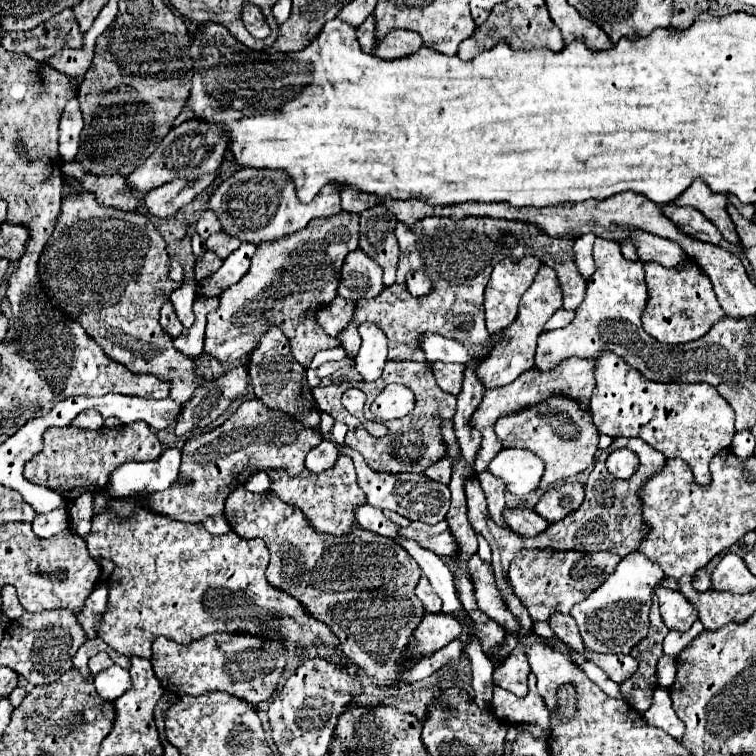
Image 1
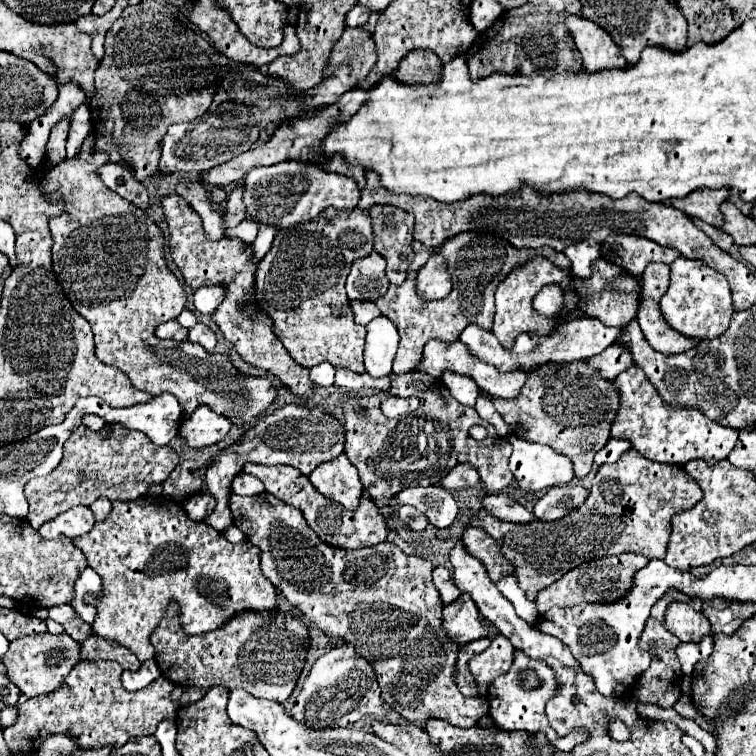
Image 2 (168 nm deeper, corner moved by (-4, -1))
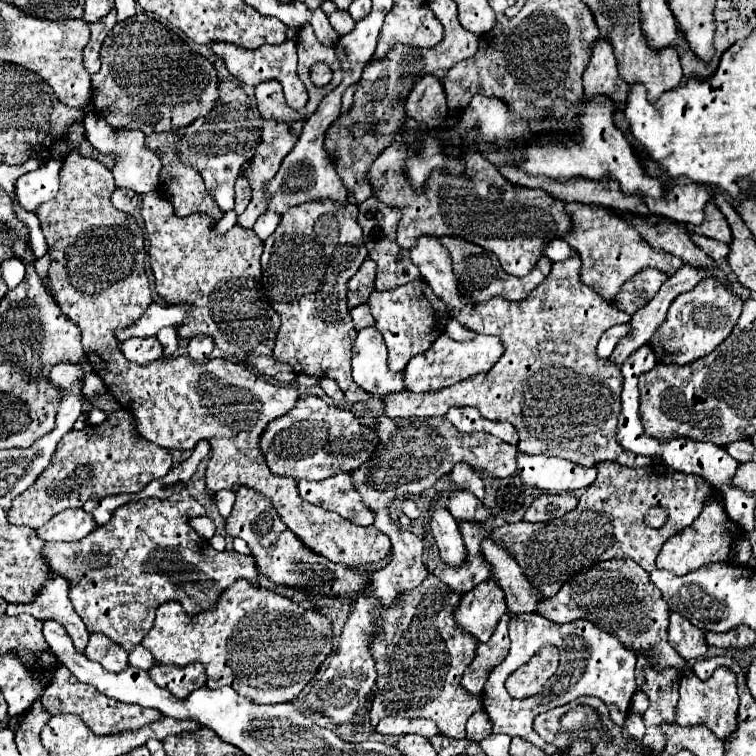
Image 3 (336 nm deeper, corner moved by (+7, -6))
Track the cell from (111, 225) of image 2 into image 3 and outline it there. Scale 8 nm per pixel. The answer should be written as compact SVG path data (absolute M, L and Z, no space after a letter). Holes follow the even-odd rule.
M72 151L72 155L68 155L60 169L60 191L52 201L40 205L38 219L46 235L48 251L52 251L52 291L56 291L56 301L60 309L82 329L82 345L90 359L90 365L94 367L94 373L104 381L106 389L114 395L120 407L128 409L134 415L136 427L140 429L138 433L160 447L180 451L194 449L198 441L206 439L210 443L206 487L210 491L220 491L232 485L248 485L250 489L266 495L274 503L276 511L290 527L290 531L316 555L348 567L360 567L386 559L392 553L392 543L376 527L354 525L338 513L324 511L302 501L294 479L278 477L268 469L266 459L260 451L260 435L270 421L286 415L290 409L296 407L300 389L294 383L276 385L256 375L248 367L232 363L228 359L192 363L192 359L188 357L172 357L152 361L148 365L136 365L122 355L114 331L118 331L120 327L128 327L132 319L138 319L148 309L148 303L152 303L152 291L144 271L144 233L132 215L122 213L112 205L110 195L114 193L114 189L114 177L106 167L100 167L100 163L92 163L92 159L84 159L76 155L76 151Z

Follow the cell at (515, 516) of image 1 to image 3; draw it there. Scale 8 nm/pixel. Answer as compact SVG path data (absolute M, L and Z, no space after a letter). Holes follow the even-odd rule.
M454 491L448 497L446 507L454 519L460 521L486 521L490 517L490 511L482 505L482 501L468 491Z

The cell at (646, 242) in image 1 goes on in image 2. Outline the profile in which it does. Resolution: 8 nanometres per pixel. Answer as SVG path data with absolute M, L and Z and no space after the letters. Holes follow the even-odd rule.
M687 256L675 258L669 268L671 280L675 284L671 284L667 294L661 298L661 310L669 326L685 336L697 336L703 340L711 340L723 334L723 330L727 330L727 320L733 314L727 278L723 278L723 274L717 270L711 270L705 262Z

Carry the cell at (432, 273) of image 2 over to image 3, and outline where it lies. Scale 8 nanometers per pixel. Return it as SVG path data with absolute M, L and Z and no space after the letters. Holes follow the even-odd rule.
M420 235L416 245L410 249L412 263L420 269L424 281L432 287L436 297L446 301L448 313L466 329L480 335L496 335L502 339L506 353L502 359L488 371L488 375L468 377L462 383L456 383L444 391L432 393L400 393L384 398L386 415L392 419L409 417L444 417L450 407L476 407L490 421L508 421L516 427L520 435L518 449L522 453L544 453L570 459L582 467L594 467L604 461L618 461L626 467L640 469L650 465L650 457L636 455L626 451L616 441L616 425L620 415L620 393L624 377L620 367L614 361L602 359L596 353L596 345L602 333L618 323L628 323L630 315L612 307L604 301L592 287L586 287L580 281L580 257L572 255L564 261L552 265L550 275L524 299L518 303L506 301L502 297L488 299L484 303L470 305L460 299L458 283L454 283L452 257L448 249L434 235Z

